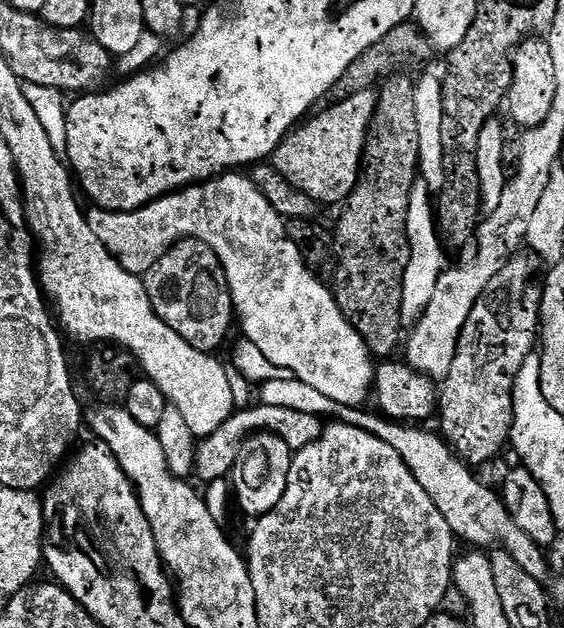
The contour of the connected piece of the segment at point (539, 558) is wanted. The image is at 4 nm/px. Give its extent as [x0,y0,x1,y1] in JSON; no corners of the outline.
[260,376,547,580]

